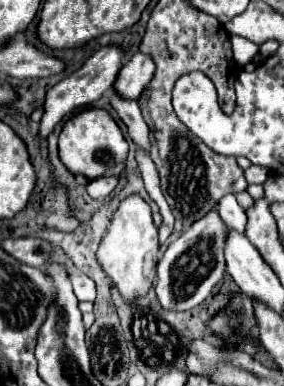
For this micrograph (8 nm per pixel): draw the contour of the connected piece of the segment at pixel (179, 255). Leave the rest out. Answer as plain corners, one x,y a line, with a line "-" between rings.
216,211
204,215
188,227
176,241
168,245
162,259
158,261
156,297
166,311
190,311
198,307
224,277
226,265
222,257
222,243
226,243
226,223

